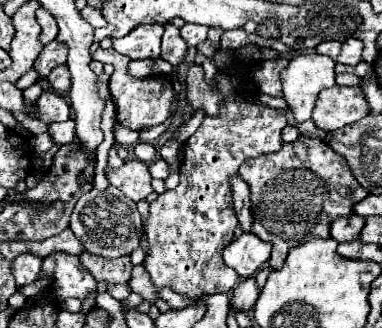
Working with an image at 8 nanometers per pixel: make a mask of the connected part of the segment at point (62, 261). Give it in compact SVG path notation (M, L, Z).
M53 252L49 256L55 258L55 264L57 264L55 284L53 284L57 300L65 300L69 296L83 300L87 292L95 290L97 282L83 268L83 264L79 264L79 256L71 256L65 252Z

